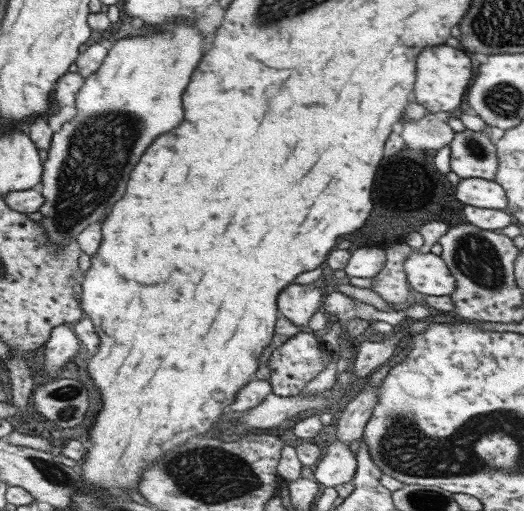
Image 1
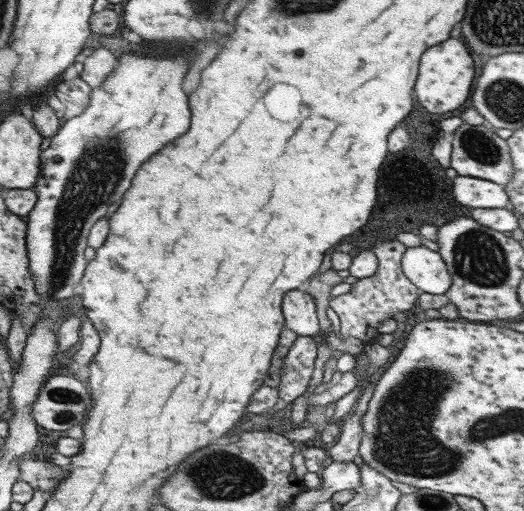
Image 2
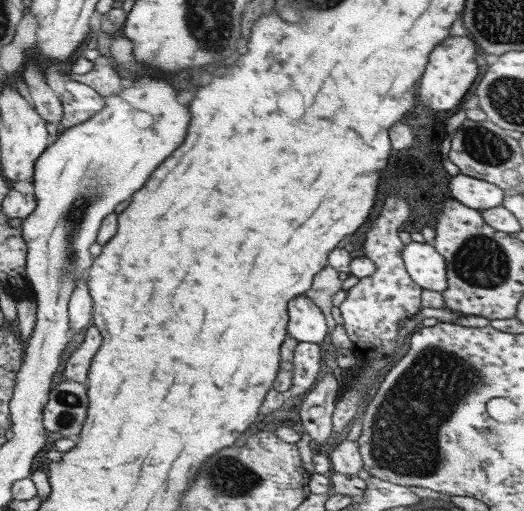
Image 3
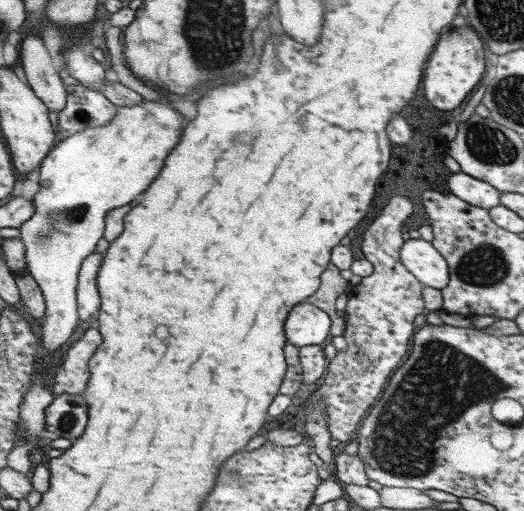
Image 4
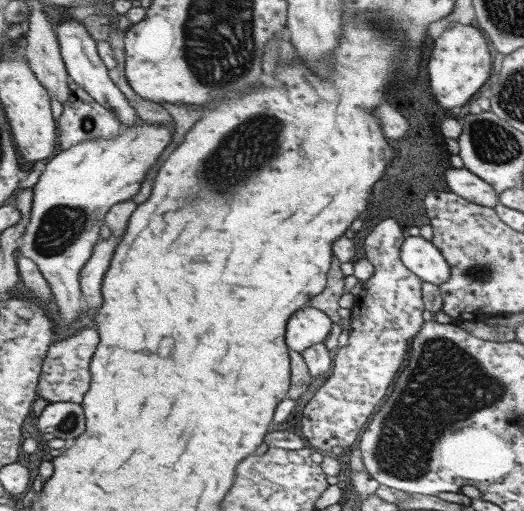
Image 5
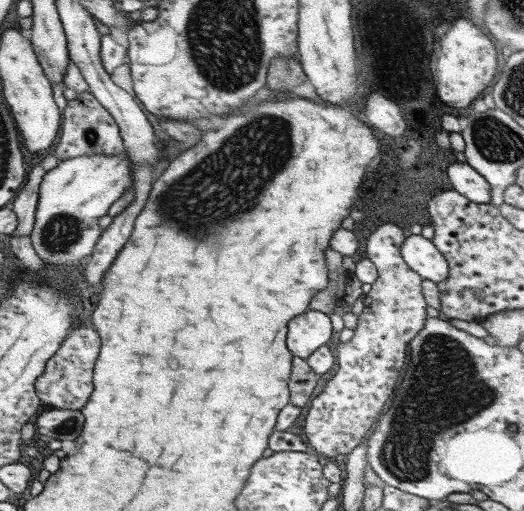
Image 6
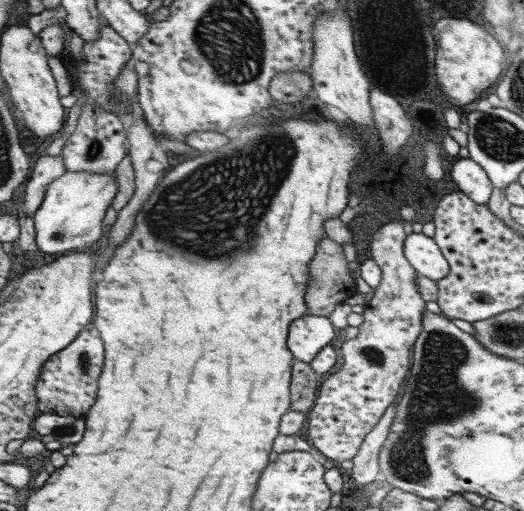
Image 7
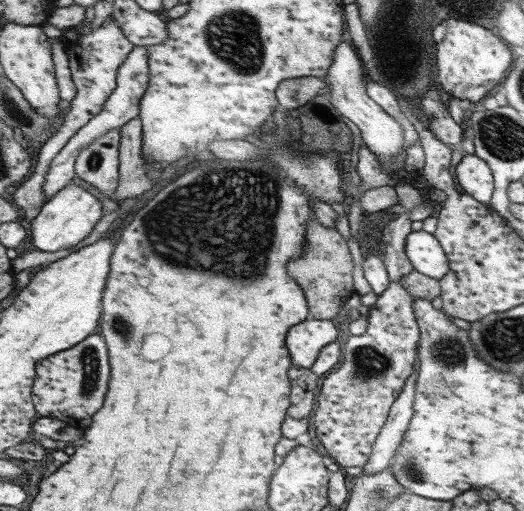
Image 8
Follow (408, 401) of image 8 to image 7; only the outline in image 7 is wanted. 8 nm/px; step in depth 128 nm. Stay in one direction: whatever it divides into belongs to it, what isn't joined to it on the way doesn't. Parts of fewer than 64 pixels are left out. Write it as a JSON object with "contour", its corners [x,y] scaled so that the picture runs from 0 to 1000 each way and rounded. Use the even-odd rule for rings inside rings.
{"contour":[[[758,789],[746,791],[727,812],[727,822],[719,824],[716,838],[698,849],[693,867],[685,871],[681,888],[670,898],[674,912],[666,922],[670,943],[677,945],[674,959],[685,959],[704,947],[712,947],[723,933],[725,922],[719,908],[723,879],[735,867],[742,836],[756,812]]]}

